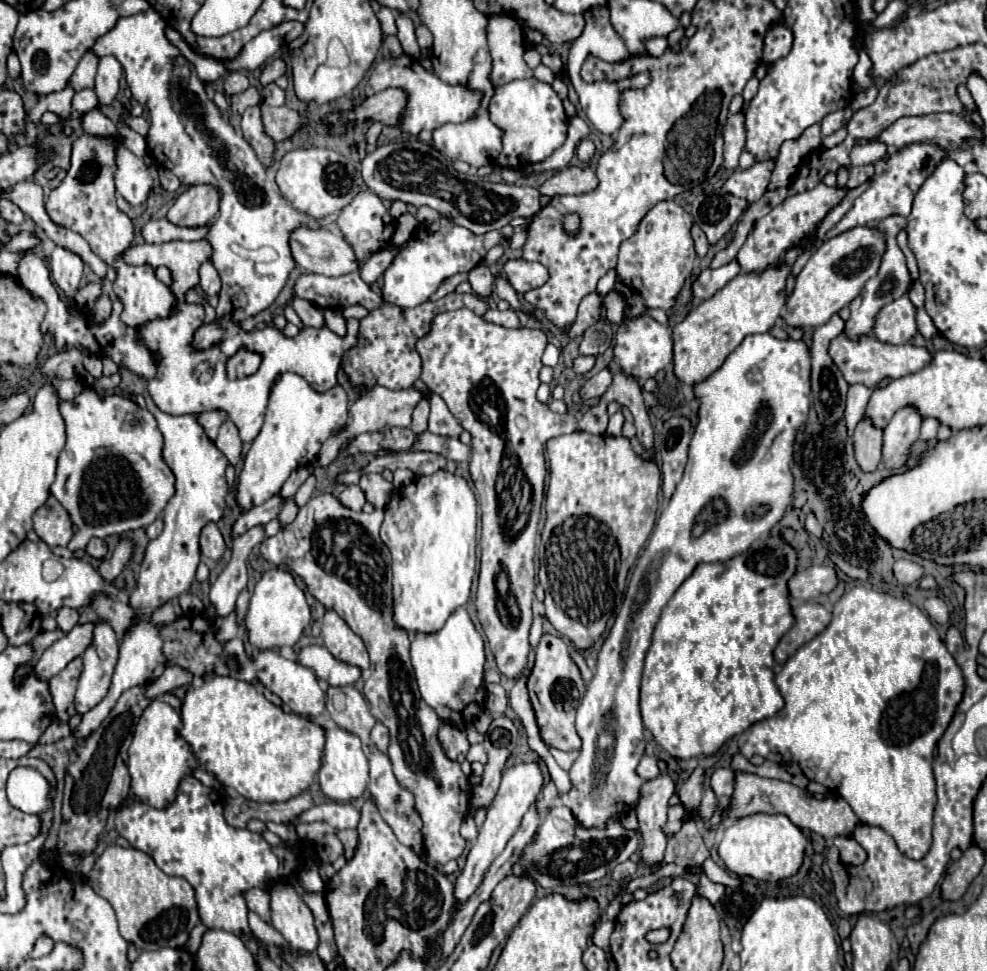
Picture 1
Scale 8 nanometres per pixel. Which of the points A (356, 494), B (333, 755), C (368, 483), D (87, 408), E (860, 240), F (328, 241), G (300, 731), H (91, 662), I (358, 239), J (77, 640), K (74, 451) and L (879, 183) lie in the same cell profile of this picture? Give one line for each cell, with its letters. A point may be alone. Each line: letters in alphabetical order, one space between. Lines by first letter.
A
B
C
D K
E
F
G
H
I
J
L

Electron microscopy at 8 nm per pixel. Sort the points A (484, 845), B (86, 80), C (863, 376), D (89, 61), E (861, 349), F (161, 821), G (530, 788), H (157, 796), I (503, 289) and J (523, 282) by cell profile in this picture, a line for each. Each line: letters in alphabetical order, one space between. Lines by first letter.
A G
B D
C E
F
H
I
J

